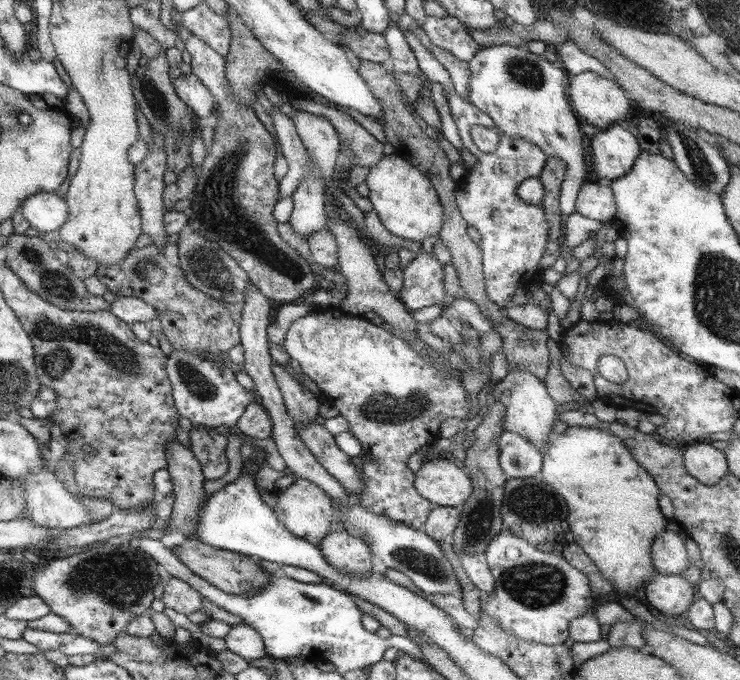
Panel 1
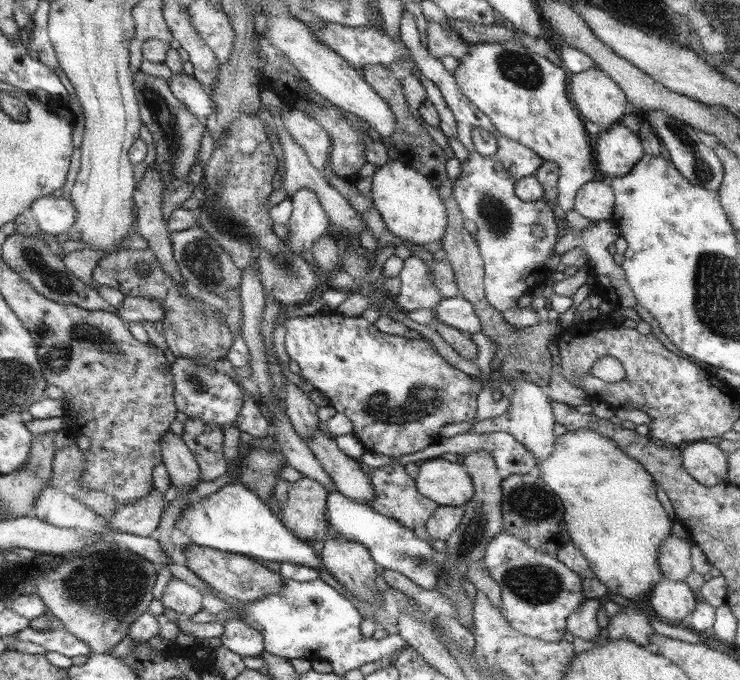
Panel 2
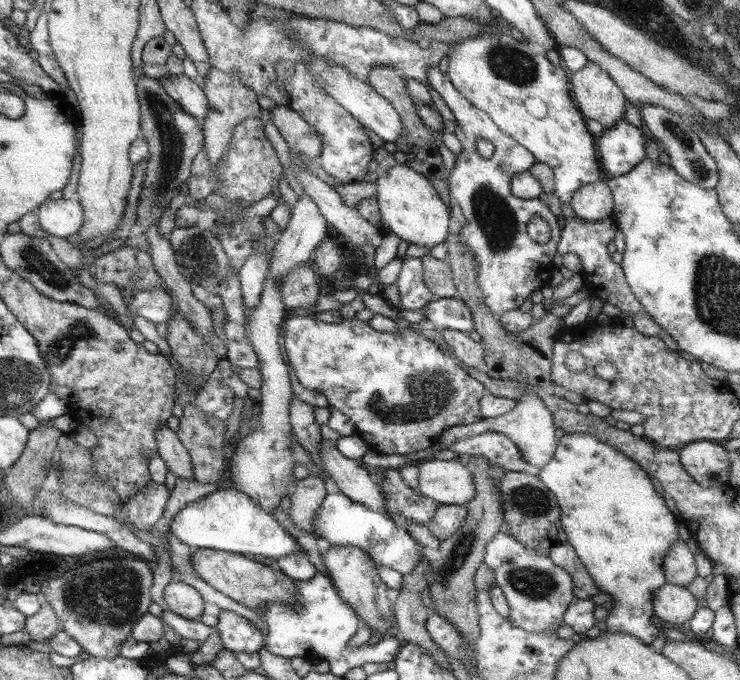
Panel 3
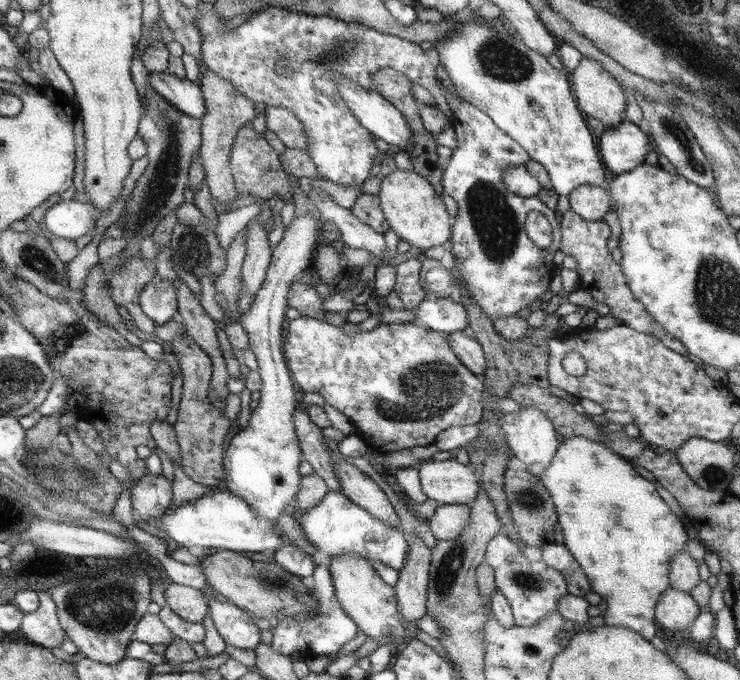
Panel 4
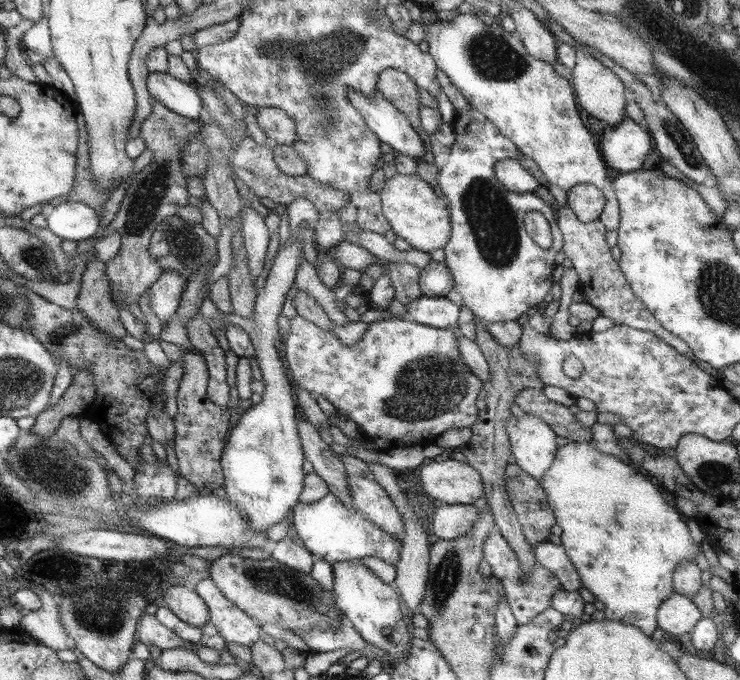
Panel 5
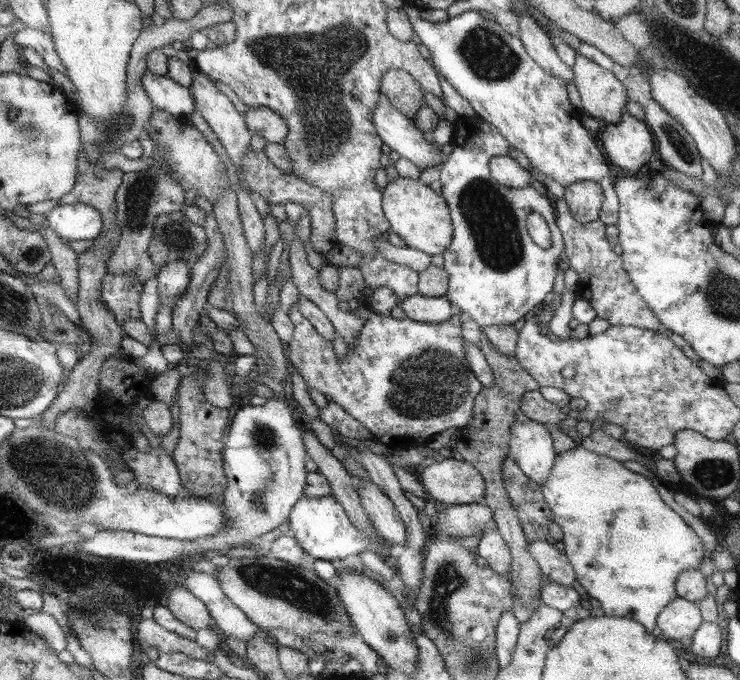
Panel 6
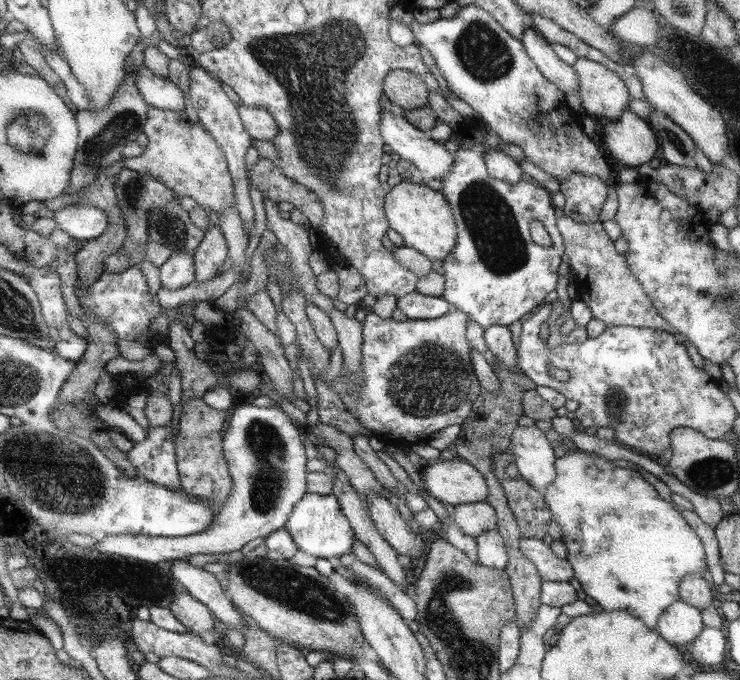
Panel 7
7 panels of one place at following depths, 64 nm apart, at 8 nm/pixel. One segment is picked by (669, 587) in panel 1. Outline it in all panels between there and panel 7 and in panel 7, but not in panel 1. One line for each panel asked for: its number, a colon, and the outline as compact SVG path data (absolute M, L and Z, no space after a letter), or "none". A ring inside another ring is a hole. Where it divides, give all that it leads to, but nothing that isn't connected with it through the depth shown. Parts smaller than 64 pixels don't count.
2: M661 578L649 592L647 602L649 610L663 622L677 622L693 612L697 592L693 592L685 580Z
3: M665 582L653 594L653 600L651 600L653 618L657 624L665 624L669 628L683 624L683 622L689 622L697 610L695 600L697 598L685 586Z
4: M669 586L655 602L655 622L661 630L685 630L699 614L697 606L689 592Z
5: M673 592L669 598L665 598L657 608L657 626L659 634L669 632L675 636L681 636L683 632L689 632L695 628L697 620L701 620L701 610L693 604L691 598Z
6: M677 596L659 612L657 632L667 636L669 640L675 640L677 644L681 638L693 636L701 622L703 618L699 606Z
7: M677 600L667 606L667 610L663 610L663 614L657 618L655 632L663 640L683 650L683 646L687 642L693 642L703 628L705 624L701 618L701 610L683 600Z

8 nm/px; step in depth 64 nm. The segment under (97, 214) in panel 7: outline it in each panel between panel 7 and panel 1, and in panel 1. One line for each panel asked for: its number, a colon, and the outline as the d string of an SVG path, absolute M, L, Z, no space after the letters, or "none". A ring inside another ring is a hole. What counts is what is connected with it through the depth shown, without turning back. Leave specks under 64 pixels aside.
1: M51 192L33 194L31 198L25 198L19 204L19 212L37 232L59 230L69 218L67 202Z
2: M51 194L31 202L29 210L23 214L39 226L43 234L63 234L75 224L75 208L67 196L53 198Z
3: M45 200L33 210L39 220L39 226L57 238L65 238L69 234L77 234L83 226L83 208L77 200Z
4: M61 200L53 206L47 206L37 218L43 218L47 228L45 232L67 240L75 240L95 228L95 208L77 200Z
5: M61 202L47 216L47 228L61 240L87 240L95 238L99 214L83 202Z
6: M63 204L49 210L47 228L61 240L91 240L103 234L103 218L87 204Z

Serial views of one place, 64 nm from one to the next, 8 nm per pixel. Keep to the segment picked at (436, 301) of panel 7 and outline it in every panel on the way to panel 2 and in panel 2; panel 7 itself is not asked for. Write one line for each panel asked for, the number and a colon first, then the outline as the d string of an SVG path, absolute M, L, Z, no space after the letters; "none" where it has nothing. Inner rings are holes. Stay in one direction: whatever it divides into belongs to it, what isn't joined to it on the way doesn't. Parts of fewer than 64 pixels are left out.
2: M461 296L455 298L445 298L437 308L435 308L435 320L441 320L443 324L449 324L461 332L477 334L481 332L481 322L479 314L473 308L471 302L463 300Z
3: M455 298L433 300L429 306L423 308L423 314L425 314L425 326L435 328L437 332L441 332L443 328L451 328L469 334L475 324L469 306L463 300Z
4: M425 298L423 304L413 312L415 312L415 324L433 330L437 334L463 332L469 326L467 308L449 298L437 298L437 300Z
5: M421 296L417 302L407 306L407 318L423 326L449 330L459 326L459 306L455 306L447 298Z
6: M415 294L405 302L399 302L401 310L409 320L425 322L425 324L443 324L457 316L457 308L443 296L421 296Z

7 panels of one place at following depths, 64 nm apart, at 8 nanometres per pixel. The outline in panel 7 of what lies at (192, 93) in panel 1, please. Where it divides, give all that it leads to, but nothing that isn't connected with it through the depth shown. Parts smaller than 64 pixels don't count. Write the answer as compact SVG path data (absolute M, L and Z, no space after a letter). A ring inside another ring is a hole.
M143 66L143 70L139 70L139 84L137 86L151 108L185 112L187 94L177 84L171 84L171 80L151 74L145 66Z

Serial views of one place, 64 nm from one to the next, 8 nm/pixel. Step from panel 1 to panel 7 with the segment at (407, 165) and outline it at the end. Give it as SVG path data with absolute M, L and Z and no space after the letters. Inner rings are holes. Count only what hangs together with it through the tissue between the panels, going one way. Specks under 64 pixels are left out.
M401 180L385 196L385 216L389 226L403 238L403 244L425 254L431 262L443 260L455 248L455 216L451 212L451 204L445 200L441 192L435 192L423 184Z

